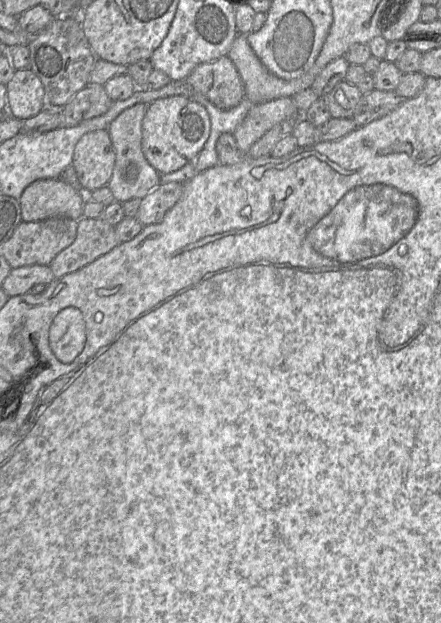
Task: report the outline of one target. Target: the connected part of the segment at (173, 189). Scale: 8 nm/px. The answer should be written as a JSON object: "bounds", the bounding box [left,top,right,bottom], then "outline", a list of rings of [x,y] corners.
{"bounds":[136,183,183,226],"outline":[[[183,183],[160,184],[143,197],[136,216],[139,222],[143,226],[161,222],[182,196]]]}

